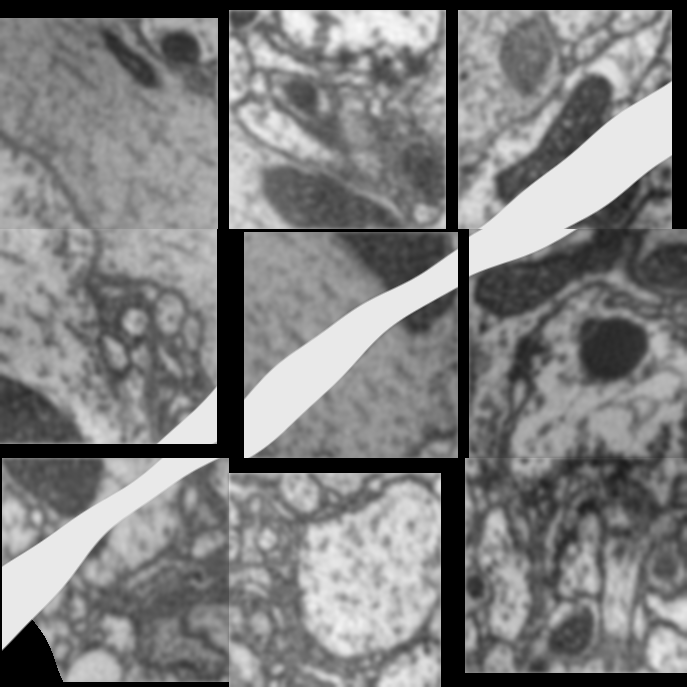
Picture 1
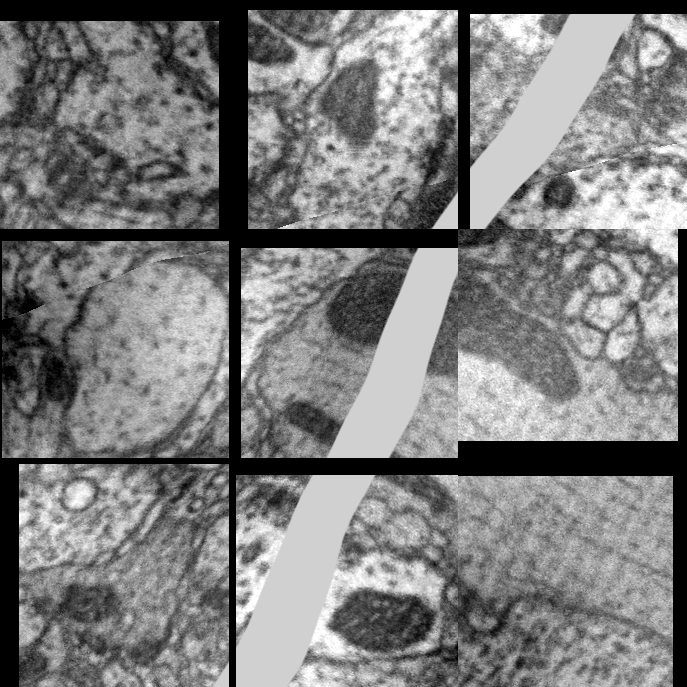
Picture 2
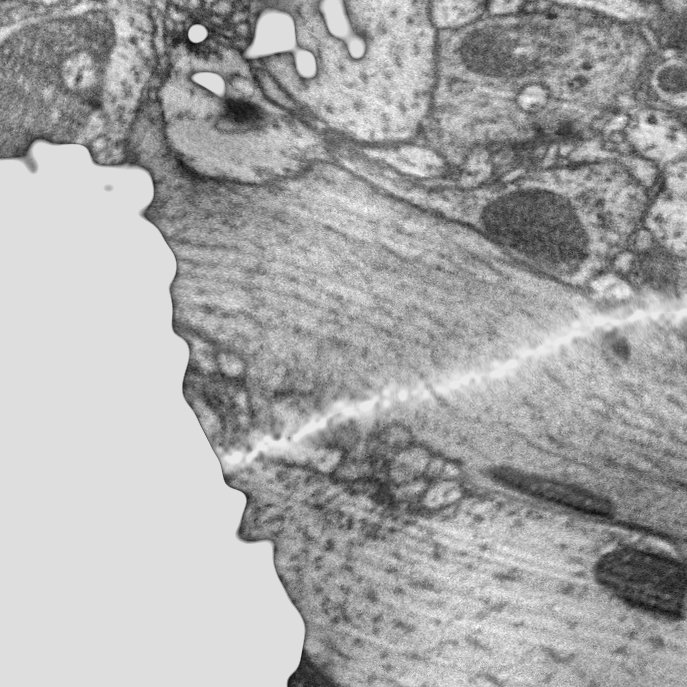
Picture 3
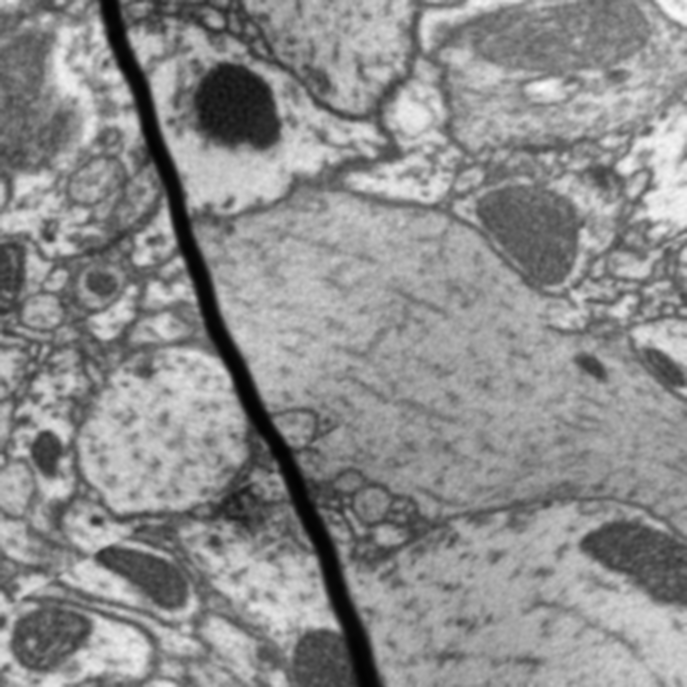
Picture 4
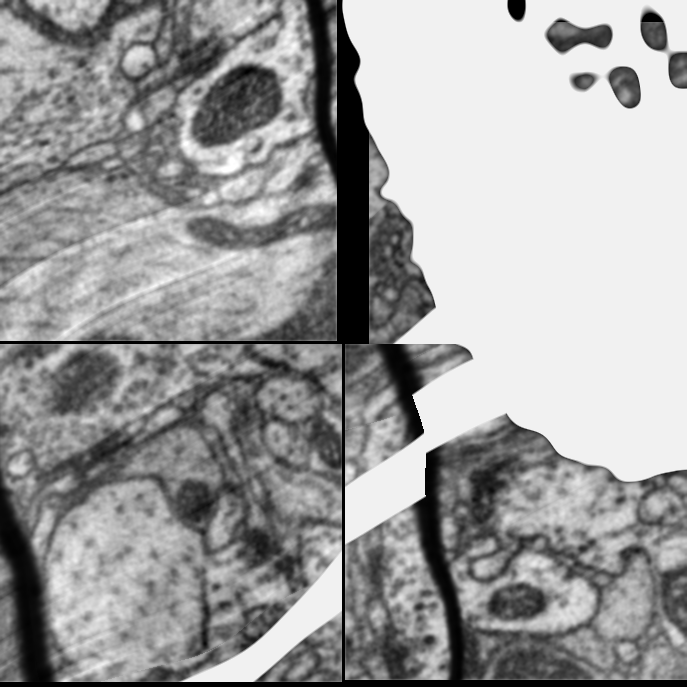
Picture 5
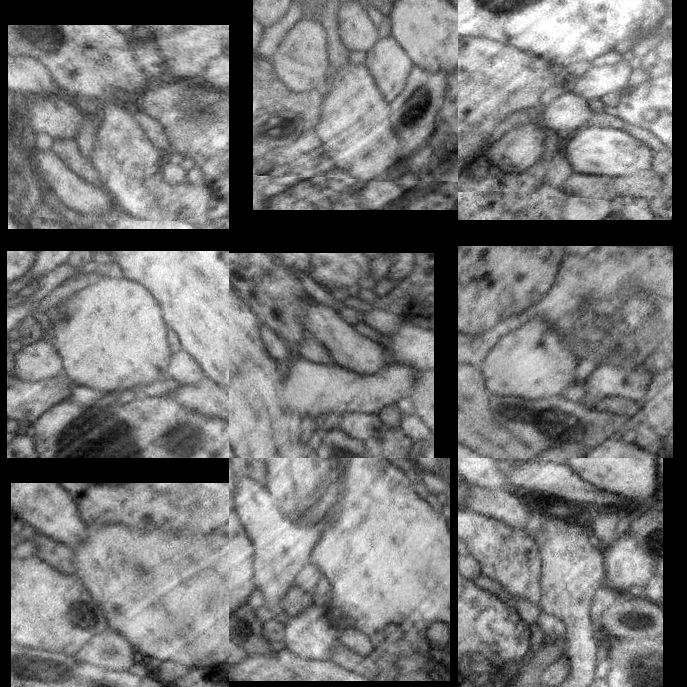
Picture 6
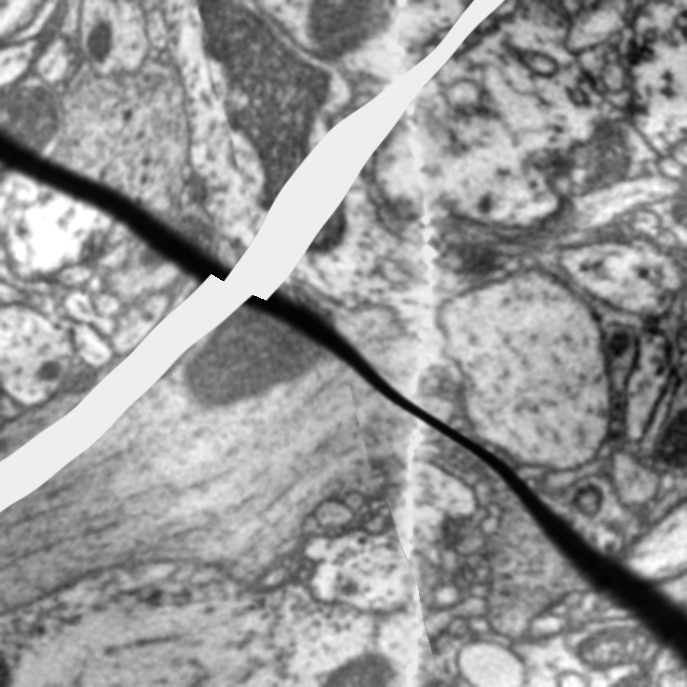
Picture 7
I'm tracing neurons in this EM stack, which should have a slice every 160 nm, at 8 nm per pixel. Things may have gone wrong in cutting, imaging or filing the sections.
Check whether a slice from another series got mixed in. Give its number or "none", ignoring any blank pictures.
6

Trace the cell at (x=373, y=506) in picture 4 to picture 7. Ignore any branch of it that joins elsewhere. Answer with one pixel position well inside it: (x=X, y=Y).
(x=329, y=513)

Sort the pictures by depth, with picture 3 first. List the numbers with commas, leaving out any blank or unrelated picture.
3, 4, 1, 7, 2, 5

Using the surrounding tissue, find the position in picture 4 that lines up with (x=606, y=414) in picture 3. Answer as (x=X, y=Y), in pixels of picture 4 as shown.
(x=577, y=405)

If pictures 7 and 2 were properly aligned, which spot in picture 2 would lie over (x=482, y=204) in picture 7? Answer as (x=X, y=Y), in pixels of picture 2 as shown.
(x=186, y=202)

